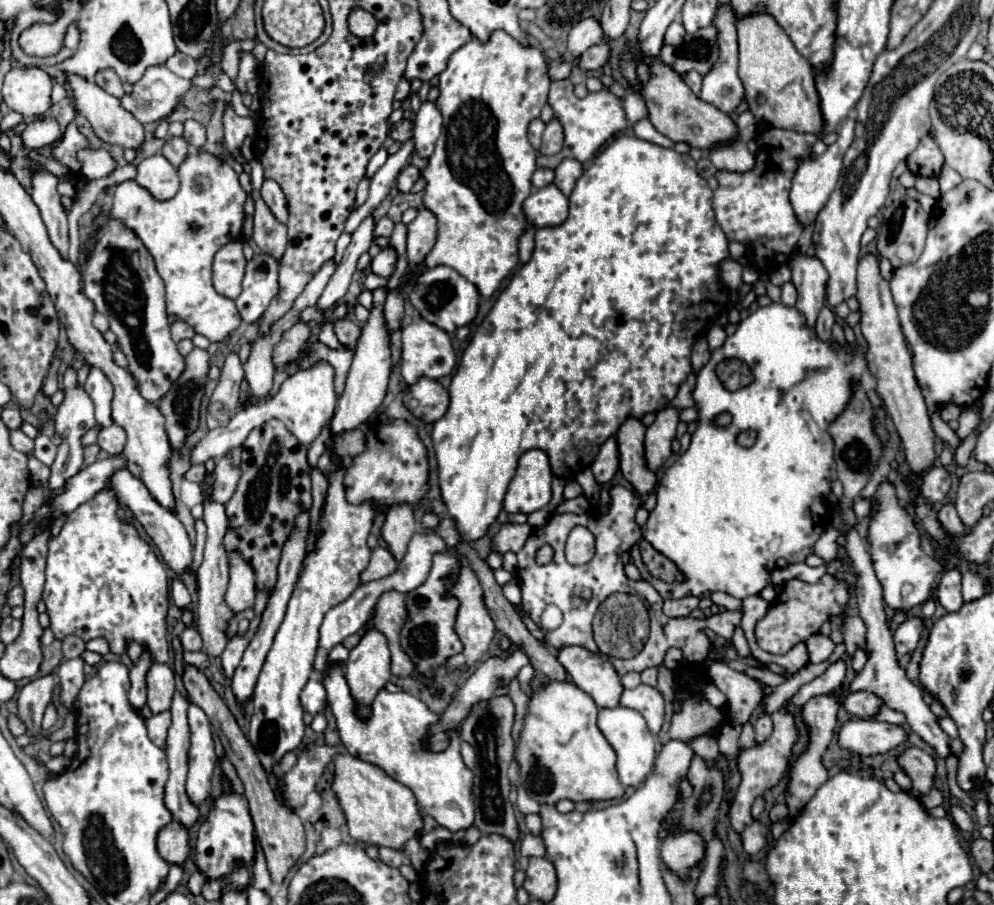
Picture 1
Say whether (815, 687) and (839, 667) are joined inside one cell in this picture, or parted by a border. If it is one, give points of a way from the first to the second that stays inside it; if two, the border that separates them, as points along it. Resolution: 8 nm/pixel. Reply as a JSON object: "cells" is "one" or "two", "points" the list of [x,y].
{"cells":"one","points":[[829,682]]}

